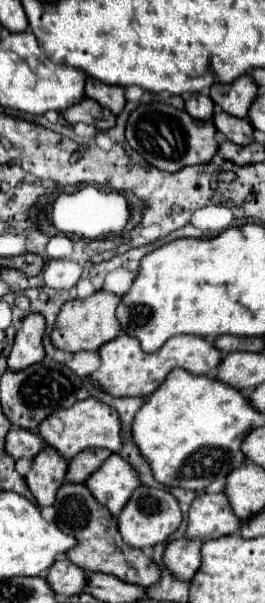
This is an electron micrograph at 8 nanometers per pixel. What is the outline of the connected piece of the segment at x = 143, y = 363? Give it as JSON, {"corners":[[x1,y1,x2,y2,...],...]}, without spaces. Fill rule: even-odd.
{"corners":[[122,334,100,348,102,366,90,376,100,388,112,396,150,396,174,368,186,368,192,374,216,374,222,352,202,336,174,336,160,348,160,352,142,352,140,342,134,336]]}

